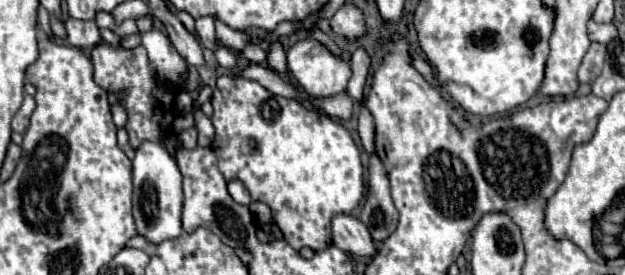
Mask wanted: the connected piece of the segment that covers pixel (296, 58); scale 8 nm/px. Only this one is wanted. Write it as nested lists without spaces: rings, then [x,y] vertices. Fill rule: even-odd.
[[[313,38],[299,40],[287,52],[287,66],[309,96],[329,98],[329,96],[337,96],[337,94],[347,92],[347,82],[351,78],[351,60],[343,52],[333,54],[325,44],[313,40]]]

